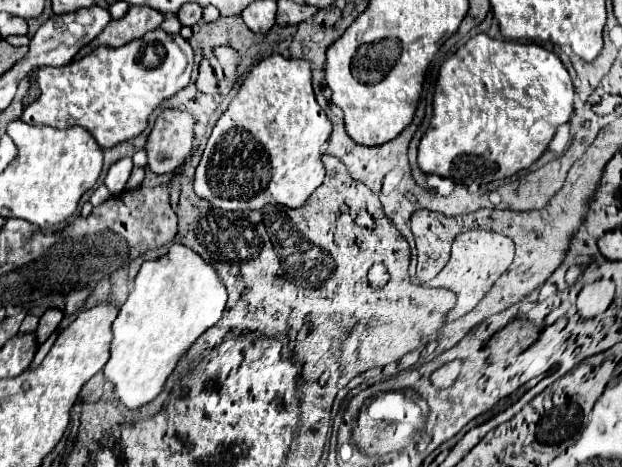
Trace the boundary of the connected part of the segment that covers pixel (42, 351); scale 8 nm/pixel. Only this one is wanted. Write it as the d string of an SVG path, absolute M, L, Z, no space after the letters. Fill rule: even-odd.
M56 329L56 331L54 331L54 333L52 333L52 335L40 346L29 368L34 369L38 367L38 365L40 365L40 363L43 361L44 357L48 354L52 345L54 344L58 336L57 331L58 329Z

